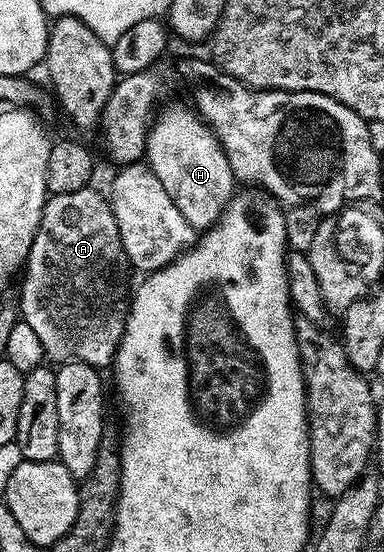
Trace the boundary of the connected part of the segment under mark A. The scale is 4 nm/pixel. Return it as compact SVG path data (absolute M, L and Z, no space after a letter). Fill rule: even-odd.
M93 188L48 196L33 247L27 256L27 274L19 289L17 313L21 320L33 327L33 335L37 335L48 362L89 363L94 369L103 371L106 365L108 368L114 362L123 330L127 327L129 285L127 289L122 273L123 268L128 268L129 262L117 231L110 200Z

